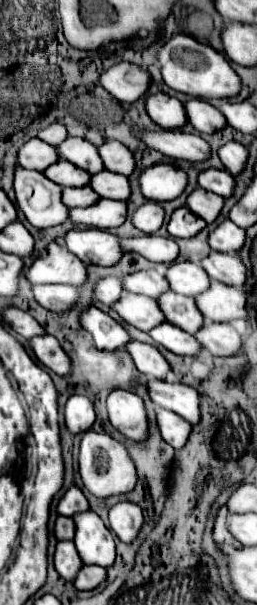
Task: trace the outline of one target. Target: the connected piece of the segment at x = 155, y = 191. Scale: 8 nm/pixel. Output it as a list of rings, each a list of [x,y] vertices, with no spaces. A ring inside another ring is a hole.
[[[158,163],[146,167],[140,173],[140,191],[150,201],[172,201],[186,187],[186,173],[170,163]]]

